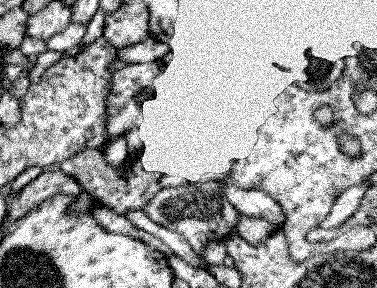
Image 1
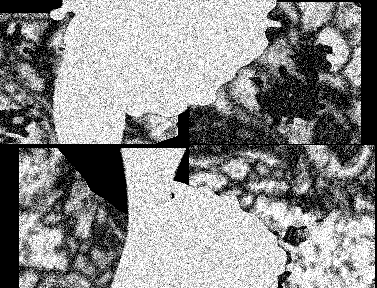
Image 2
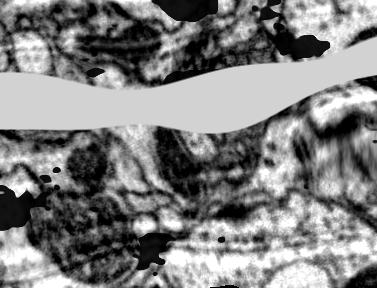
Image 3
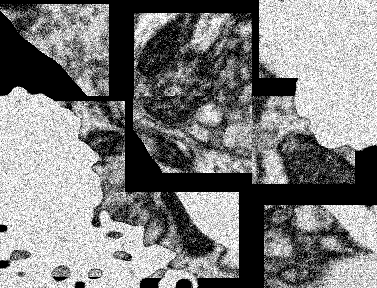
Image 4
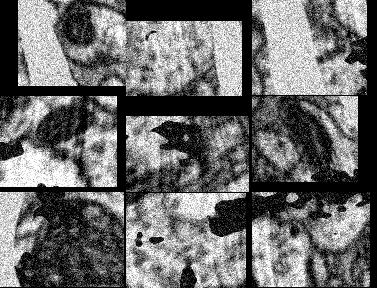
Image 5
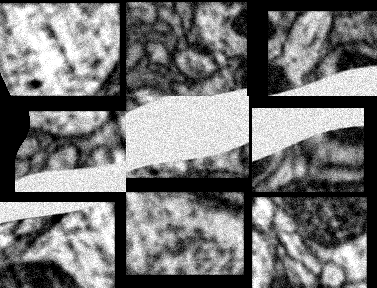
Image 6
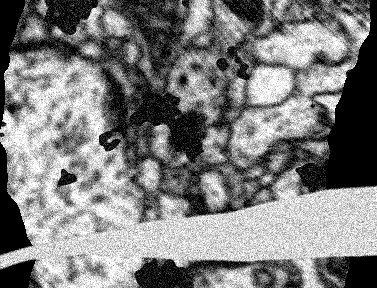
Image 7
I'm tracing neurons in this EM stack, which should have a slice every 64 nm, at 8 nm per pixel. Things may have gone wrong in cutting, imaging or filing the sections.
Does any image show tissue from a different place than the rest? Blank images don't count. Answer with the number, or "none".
1

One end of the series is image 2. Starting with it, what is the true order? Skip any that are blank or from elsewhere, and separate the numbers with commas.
2, 7, 6, 5, 3, 4

